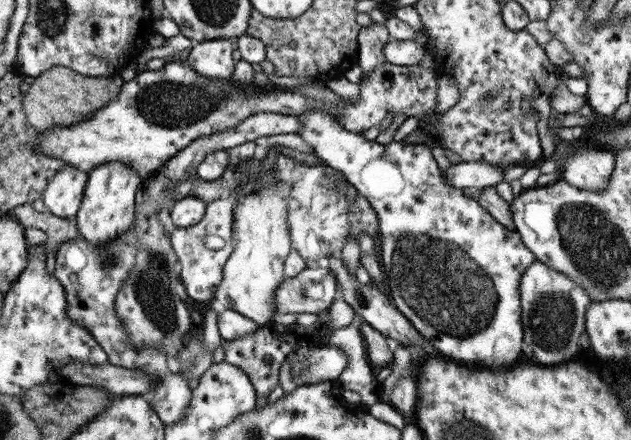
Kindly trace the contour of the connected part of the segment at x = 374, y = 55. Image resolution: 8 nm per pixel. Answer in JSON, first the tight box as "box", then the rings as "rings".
{"box":[358,22,391,81],"rings":[[[373,22],[367,27],[360,27],[358,36],[358,64],[363,69],[361,81],[365,81],[371,72],[385,63],[383,47],[391,40],[385,23]]]}

